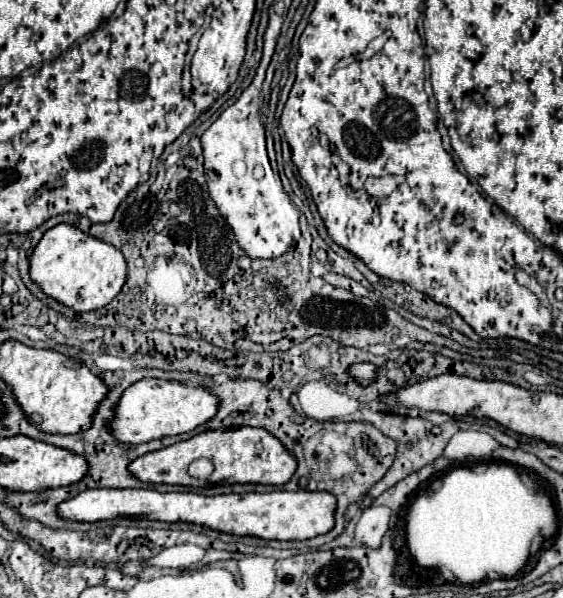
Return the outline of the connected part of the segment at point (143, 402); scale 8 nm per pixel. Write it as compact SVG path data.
M141 379L125 389L115 419L109 423L111 433L123 443L145 443L165 435L181 435L211 421L217 415L217 395L205 387L189 387L183 381Z

